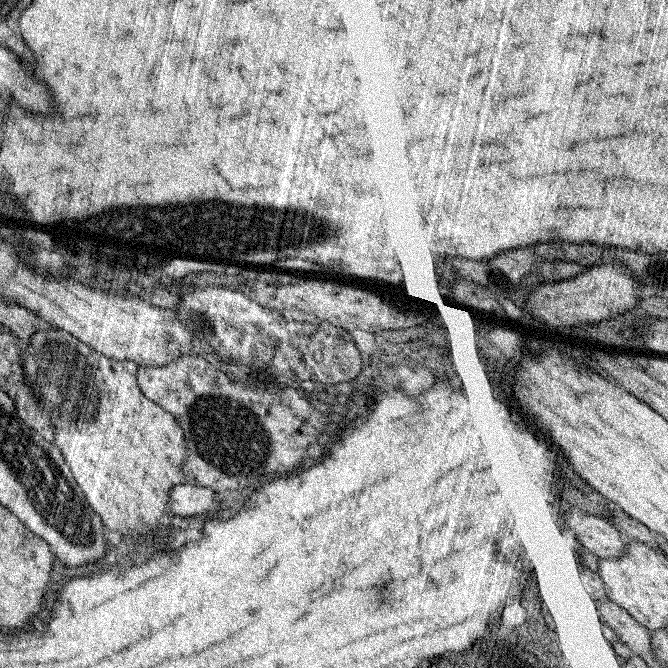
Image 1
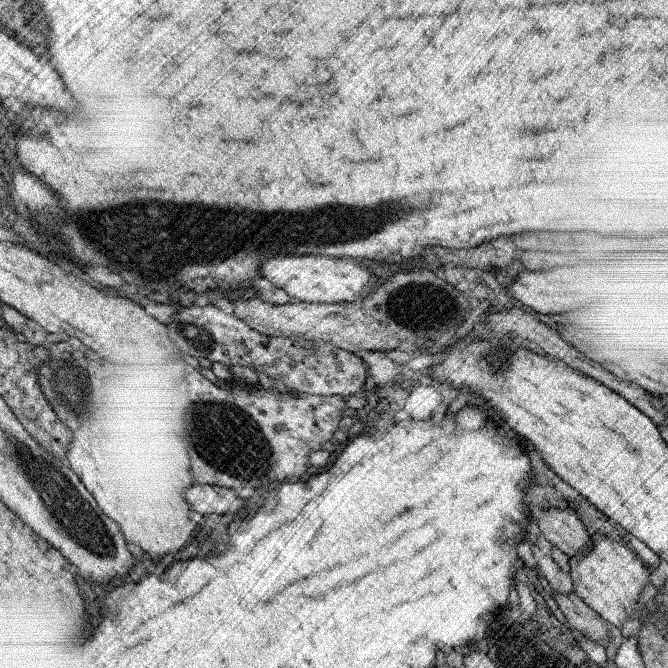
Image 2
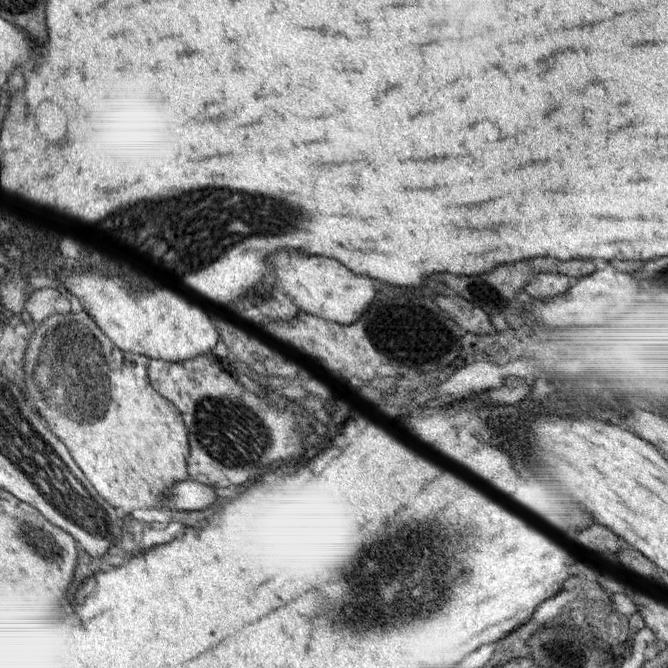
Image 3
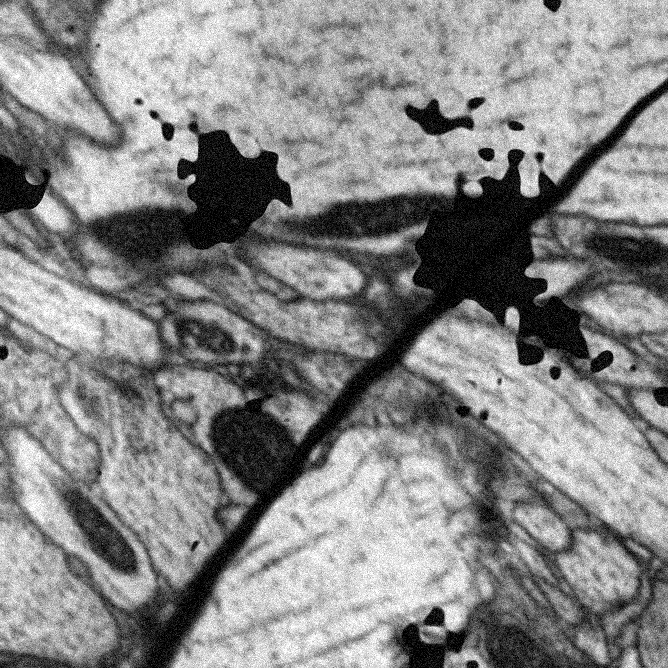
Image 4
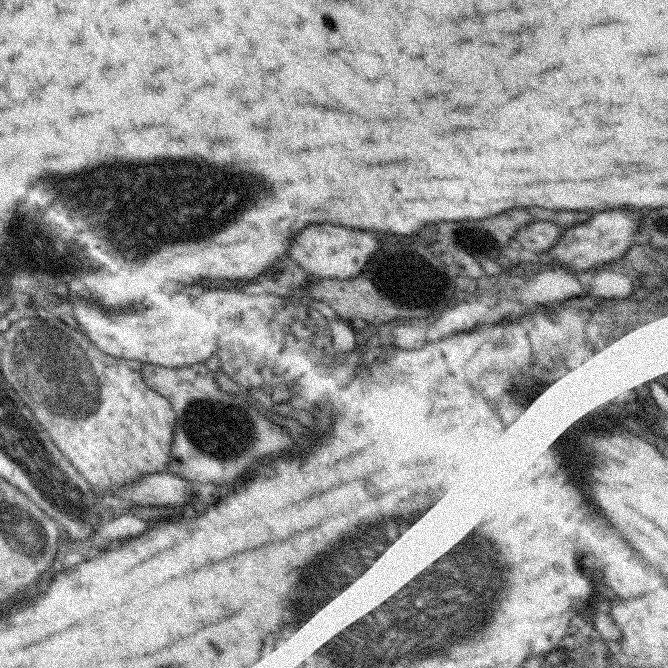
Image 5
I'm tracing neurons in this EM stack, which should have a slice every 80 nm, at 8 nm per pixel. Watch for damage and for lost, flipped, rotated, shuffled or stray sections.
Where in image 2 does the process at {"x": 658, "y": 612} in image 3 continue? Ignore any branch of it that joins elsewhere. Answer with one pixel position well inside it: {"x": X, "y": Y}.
{"x": 578, "y": 616}

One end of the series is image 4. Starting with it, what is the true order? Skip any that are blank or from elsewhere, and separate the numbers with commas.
4, 2, 1, 3, 5

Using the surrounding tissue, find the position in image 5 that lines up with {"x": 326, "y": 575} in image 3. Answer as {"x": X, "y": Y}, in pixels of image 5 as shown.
{"x": 318, "y": 582}

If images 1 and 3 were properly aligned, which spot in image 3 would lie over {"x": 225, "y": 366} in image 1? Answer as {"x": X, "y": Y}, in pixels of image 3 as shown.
{"x": 232, "y": 362}

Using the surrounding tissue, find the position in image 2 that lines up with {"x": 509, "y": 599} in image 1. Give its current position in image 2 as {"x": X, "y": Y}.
{"x": 523, "y": 594}

